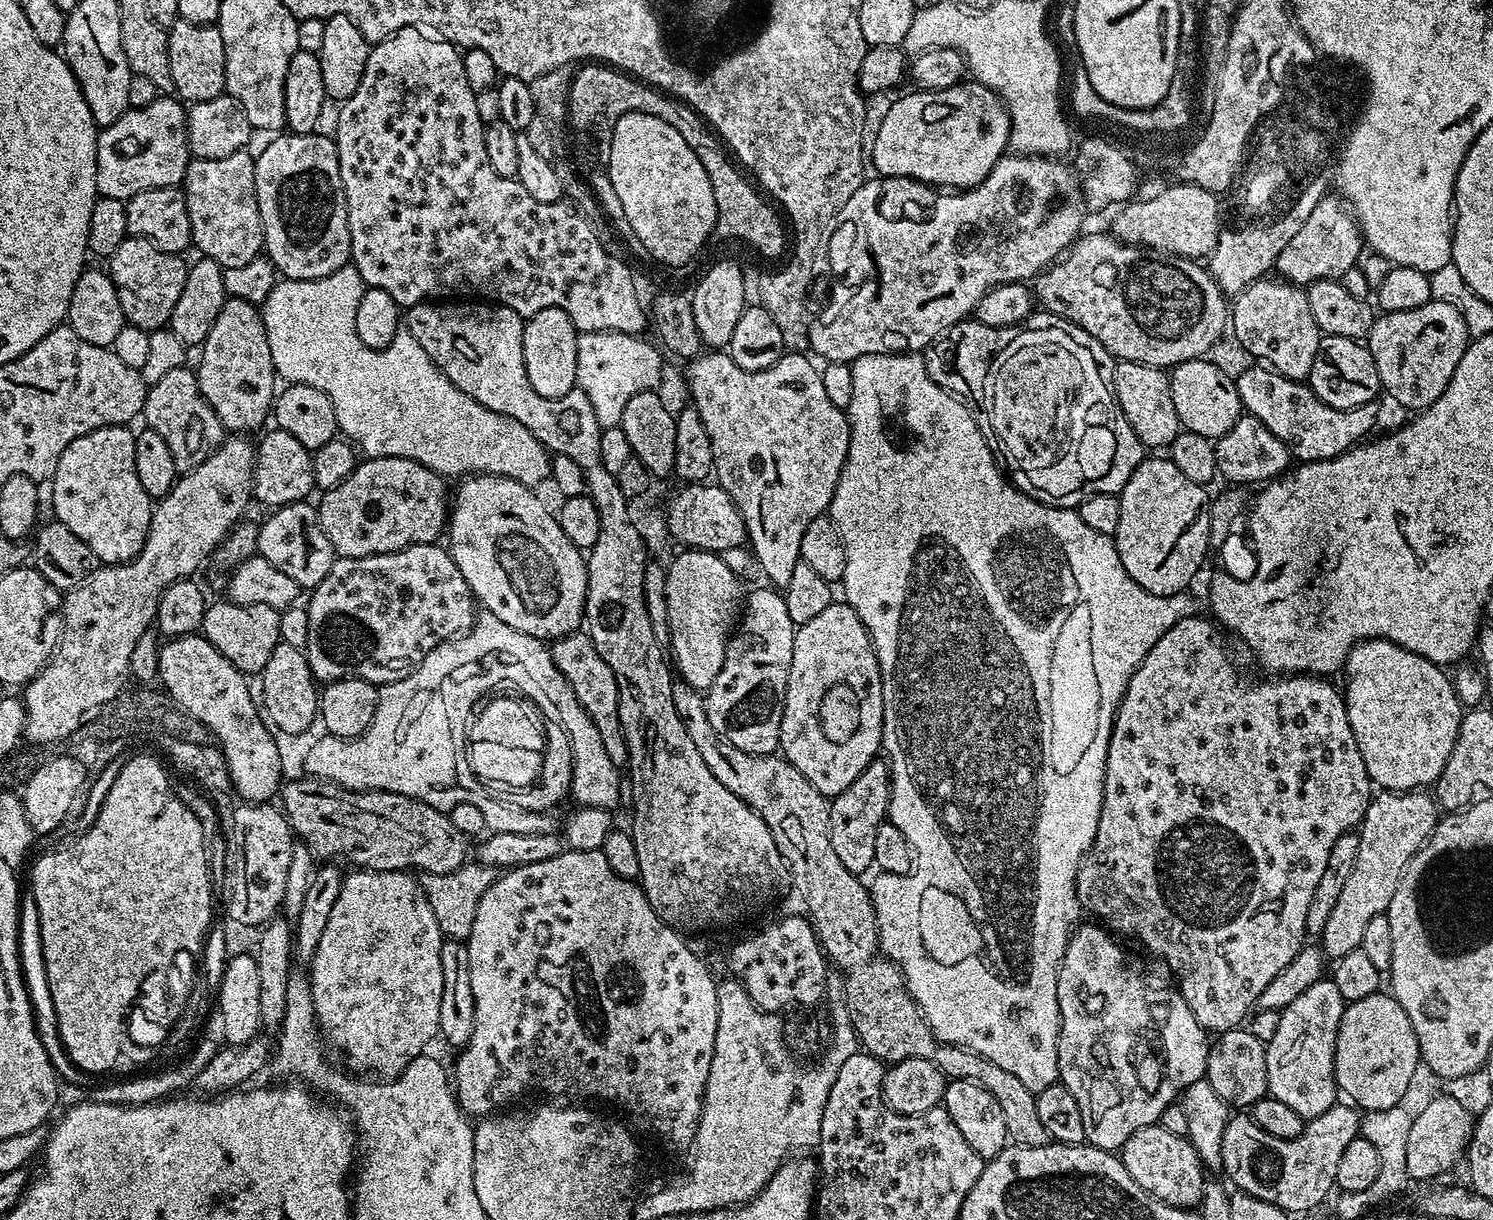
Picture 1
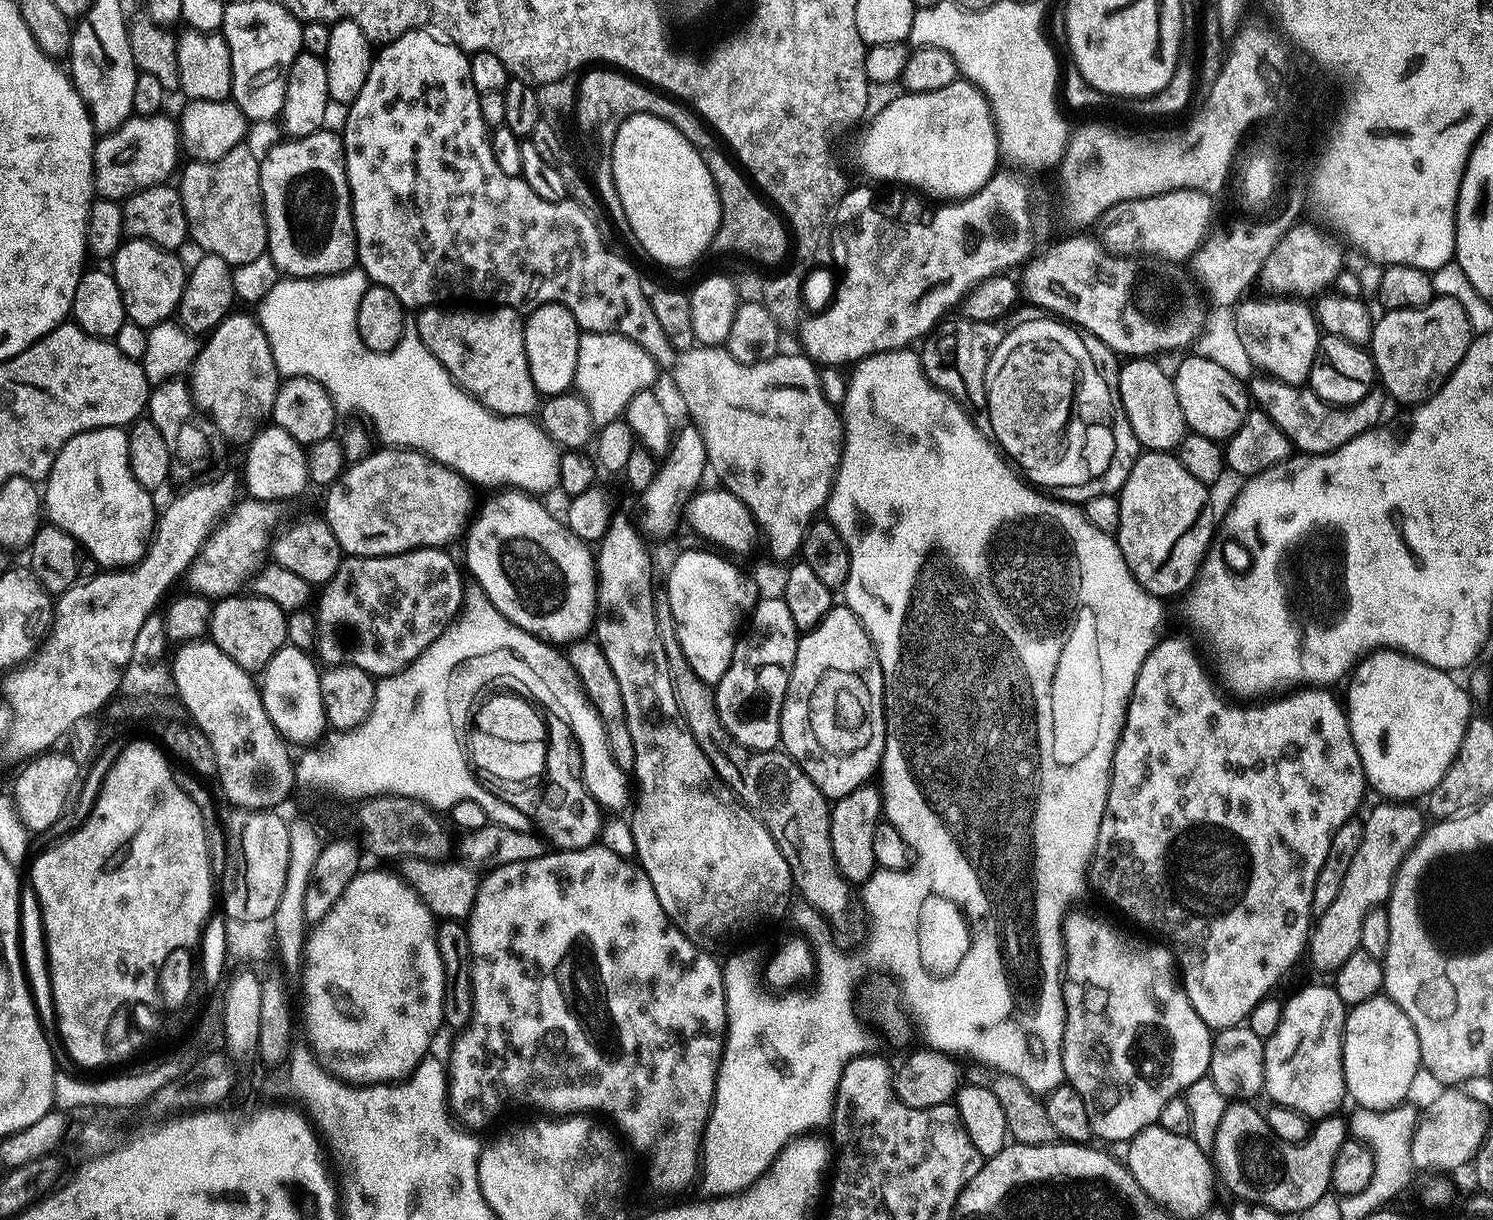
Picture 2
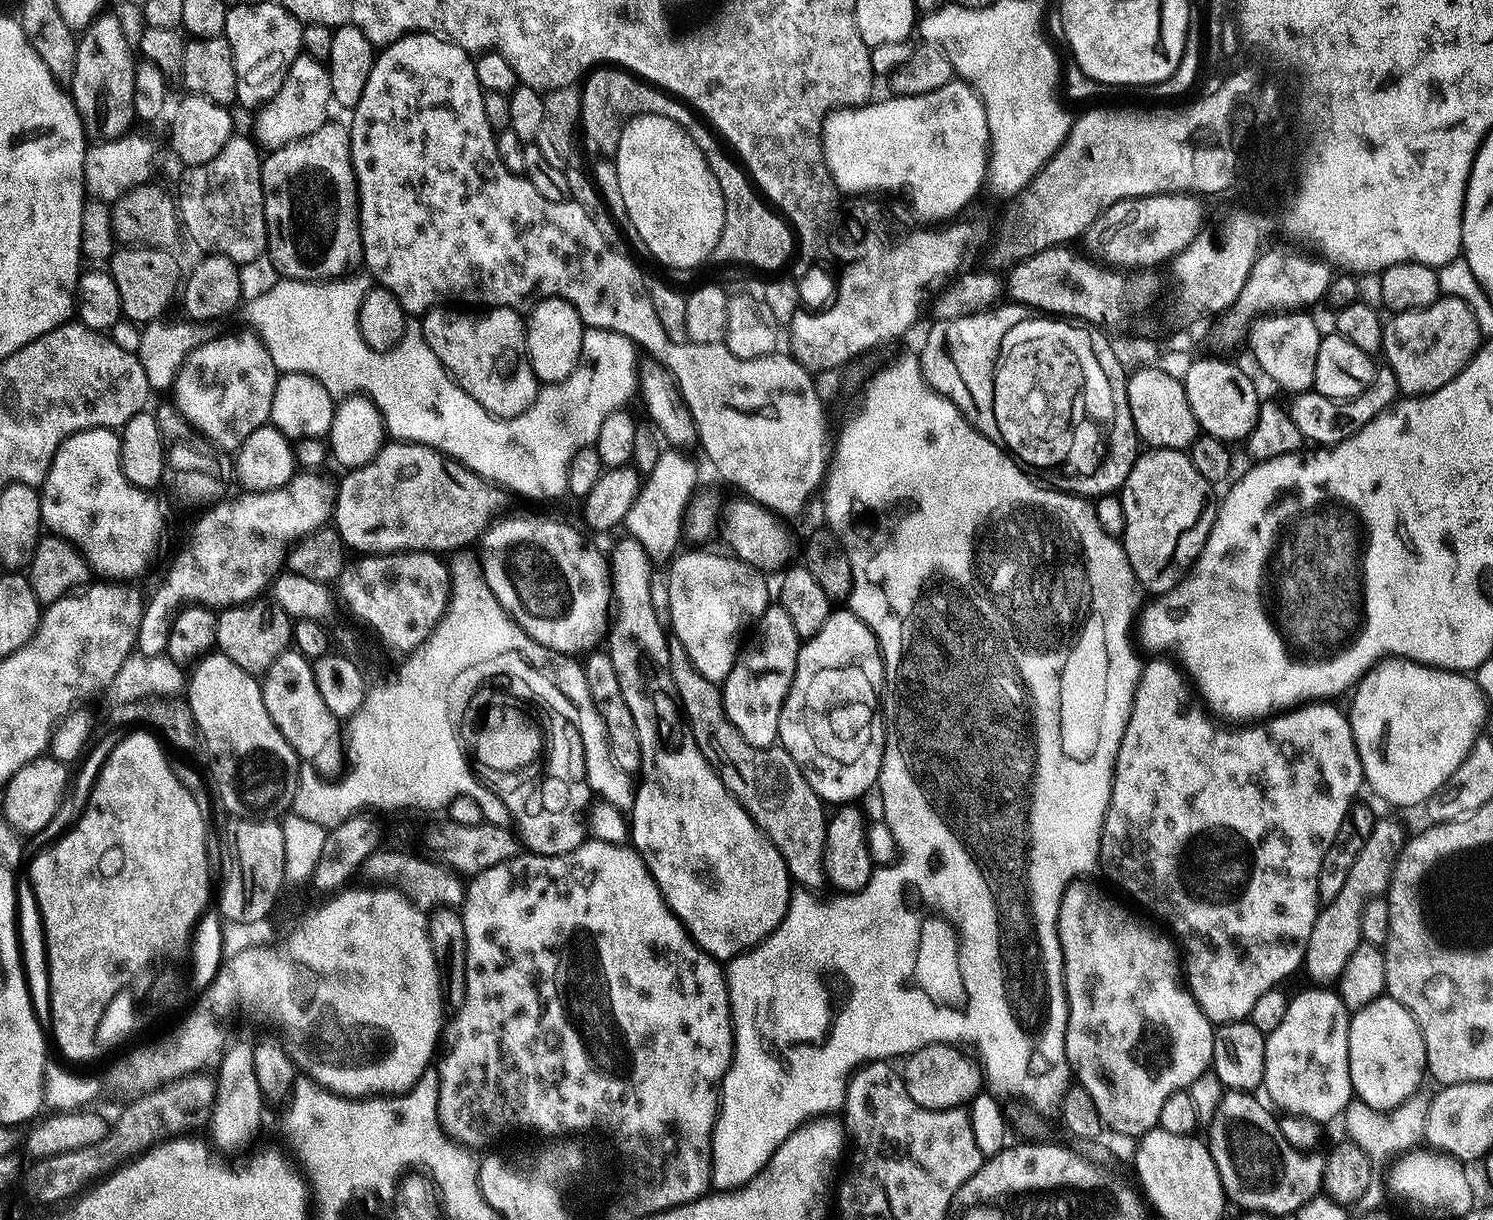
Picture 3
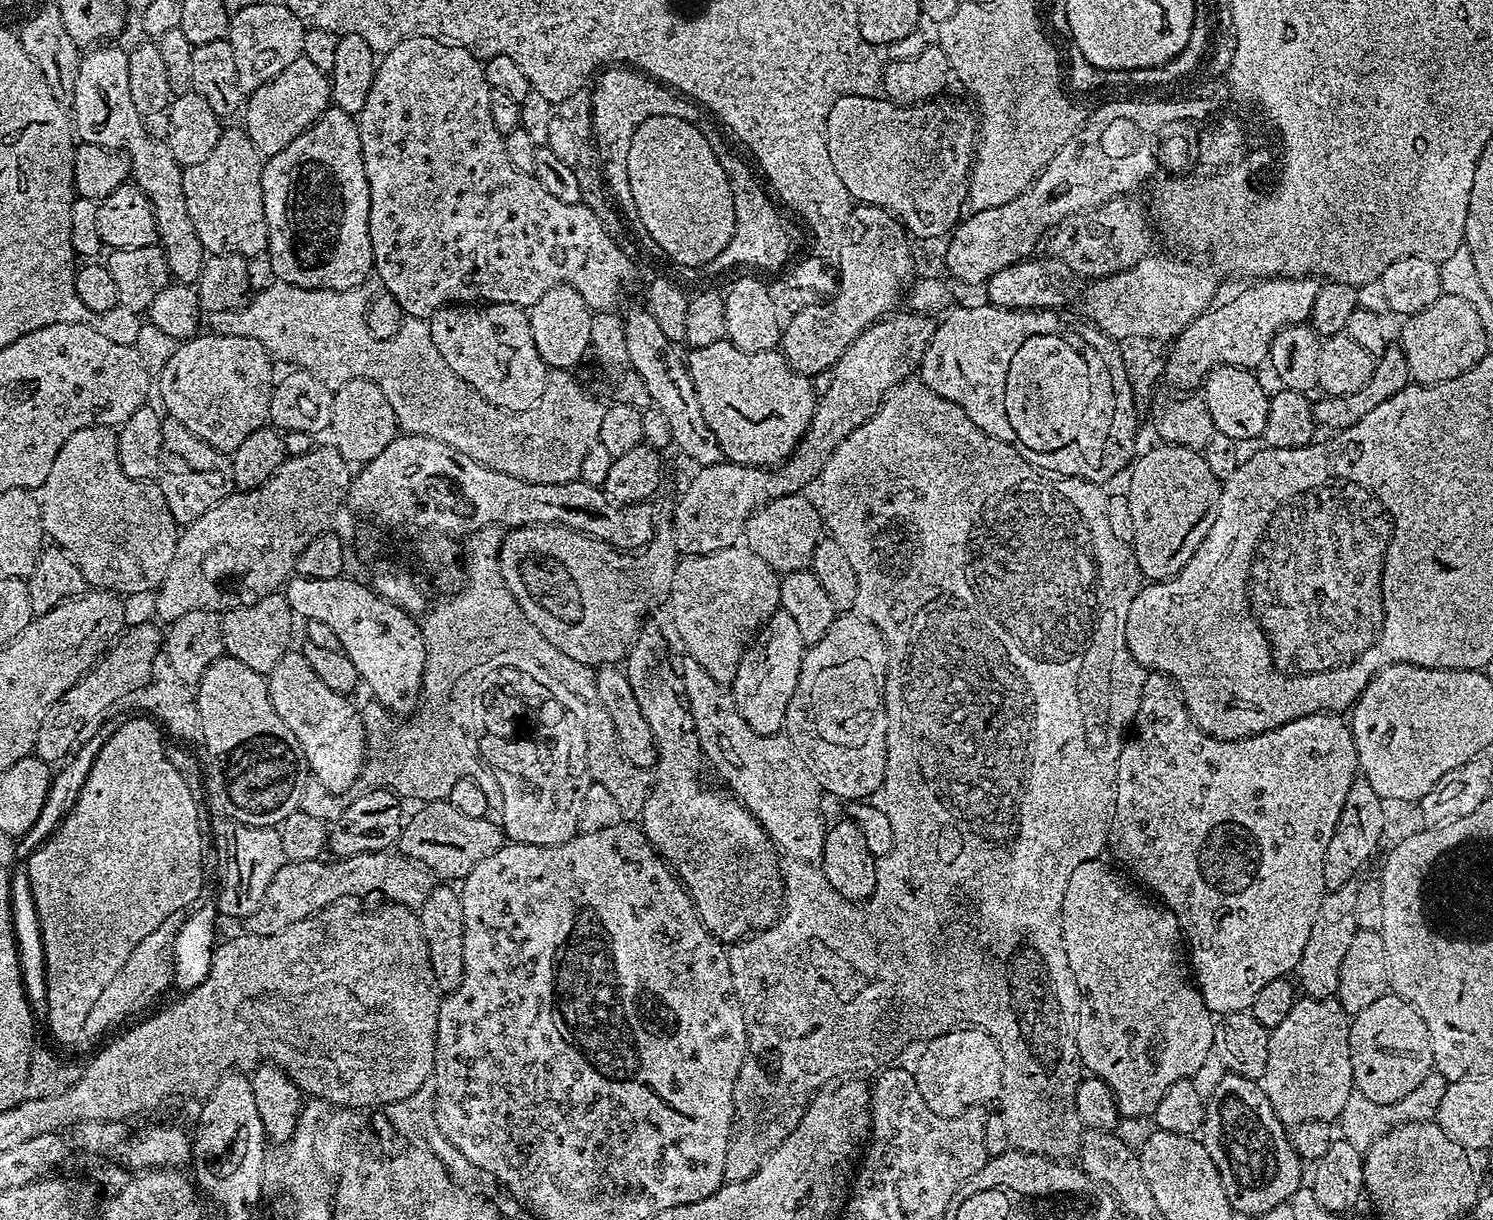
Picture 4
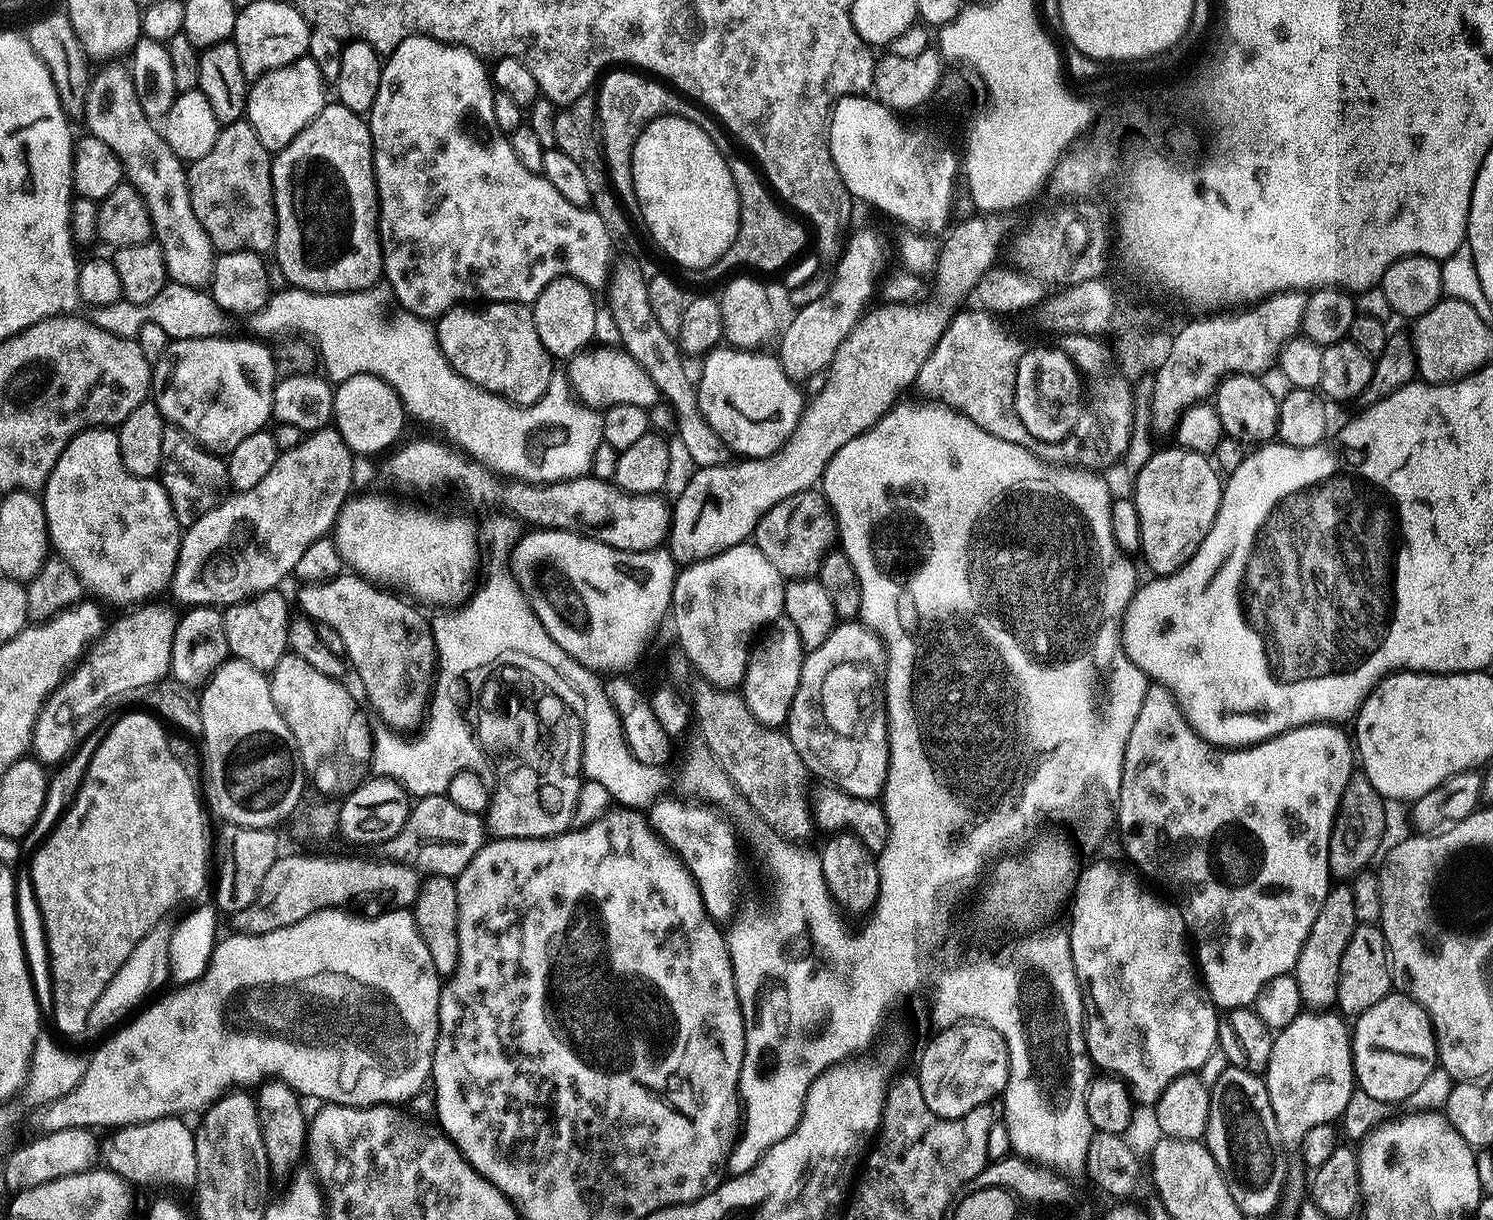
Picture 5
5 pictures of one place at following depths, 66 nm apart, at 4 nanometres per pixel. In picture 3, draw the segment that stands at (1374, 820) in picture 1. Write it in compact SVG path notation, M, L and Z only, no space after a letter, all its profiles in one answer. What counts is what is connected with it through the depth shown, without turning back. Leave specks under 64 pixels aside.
M1377 819L1370 830L1370 838L1366 838L1366 846L1362 846L1362 854L1354 861L1342 891L1327 901L1317 911L1314 930L1310 930L1310 942L1306 942L1302 972L1309 976L1316 986L1332 986L1339 981L1342 970L1346 970L1346 962L1350 962L1350 954L1362 942L1360 934L1360 911L1362 906L1374 896L1387 893L1388 884L1392 880L1392 869L1396 866L1398 850L1406 843L1406 835L1396 820Z

